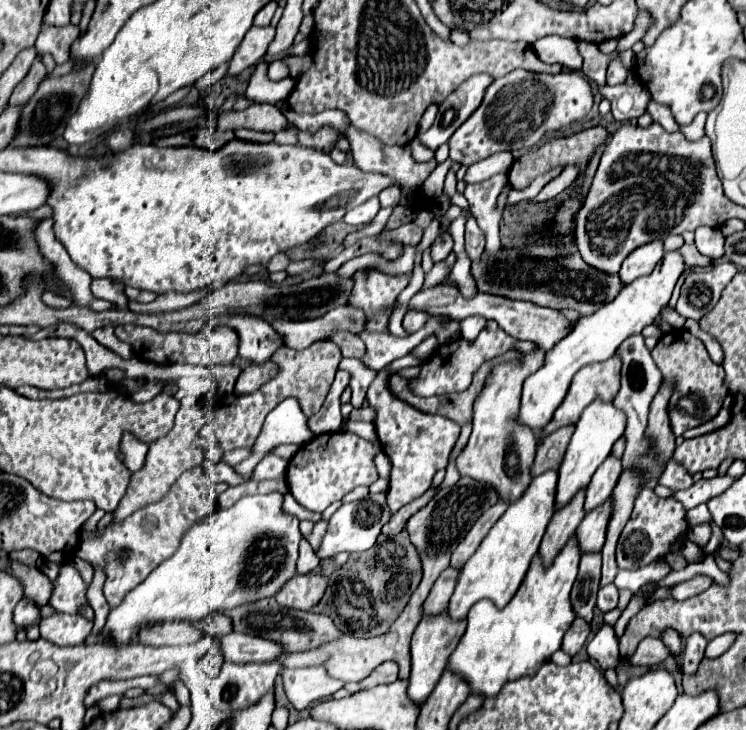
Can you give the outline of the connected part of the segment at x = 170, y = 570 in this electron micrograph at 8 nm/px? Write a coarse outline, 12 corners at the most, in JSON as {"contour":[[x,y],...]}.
{"contour":[[276,492],[198,520],[104,632],[198,622],[296,574]]}

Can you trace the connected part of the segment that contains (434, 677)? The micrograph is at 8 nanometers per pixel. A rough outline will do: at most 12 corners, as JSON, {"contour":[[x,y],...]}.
{"contour":[[448,610],[412,636],[408,694],[422,704],[466,628]]}

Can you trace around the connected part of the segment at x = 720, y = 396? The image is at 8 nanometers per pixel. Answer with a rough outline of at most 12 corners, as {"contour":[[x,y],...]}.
{"contour":[[686,330],[652,350],[674,436],[712,420],[728,396],[722,366]]}

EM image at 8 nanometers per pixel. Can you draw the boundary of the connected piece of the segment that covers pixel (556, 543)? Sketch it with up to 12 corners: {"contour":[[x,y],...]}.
{"contour":[[586,488],[554,514],[540,544],[544,564],[586,516]]}

